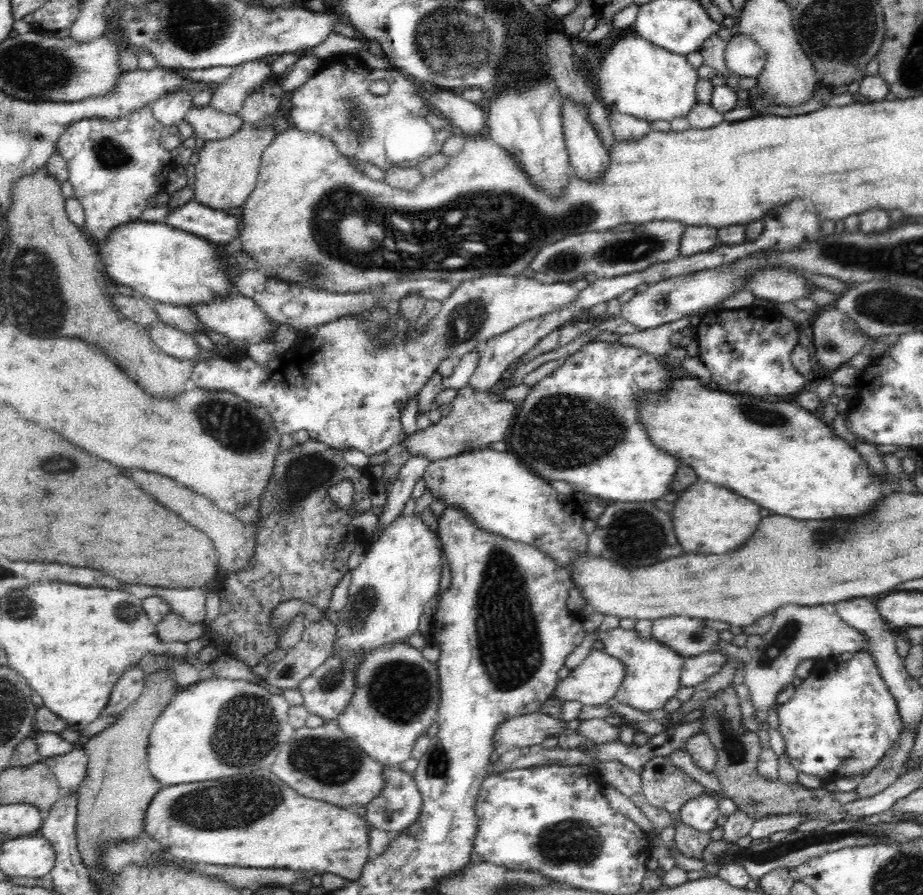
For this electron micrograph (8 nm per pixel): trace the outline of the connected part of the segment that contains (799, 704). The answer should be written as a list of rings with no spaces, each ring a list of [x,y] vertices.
[[[866,650],[846,662],[837,658],[816,662],[793,696],[777,709],[788,760],[798,772],[819,776],[824,784],[858,773],[865,777],[904,729],[897,700]]]

